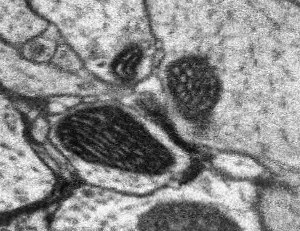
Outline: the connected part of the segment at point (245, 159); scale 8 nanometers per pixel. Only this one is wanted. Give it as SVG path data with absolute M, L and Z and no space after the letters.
M218 152L210 158L209 166L227 174L230 178L252 180L264 174L264 166L260 166L254 158L238 154L238 152Z

